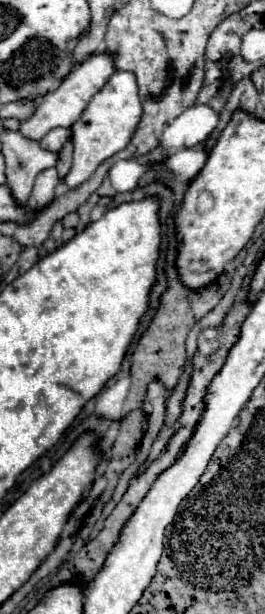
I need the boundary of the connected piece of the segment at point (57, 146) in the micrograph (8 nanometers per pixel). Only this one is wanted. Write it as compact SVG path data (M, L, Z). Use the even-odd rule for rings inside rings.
M54 128L40 140L40 148L50 152L60 152L66 142L68 142L68 128Z

